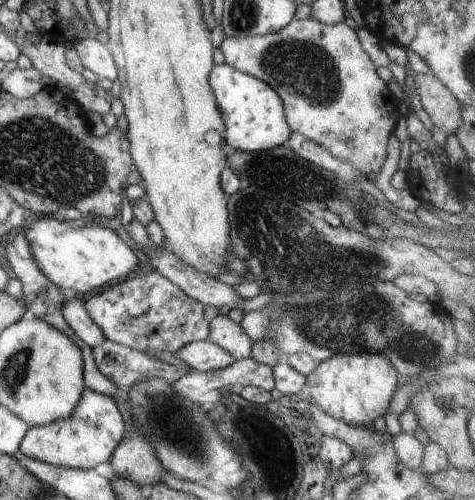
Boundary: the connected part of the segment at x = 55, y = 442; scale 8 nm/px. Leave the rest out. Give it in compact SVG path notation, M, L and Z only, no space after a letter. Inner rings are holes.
M85 386L71 417L39 427L30 427L20 441L19 451L27 457L51 465L94 469L98 464L111 460L126 432L126 423L124 424L124 418L114 398Z

